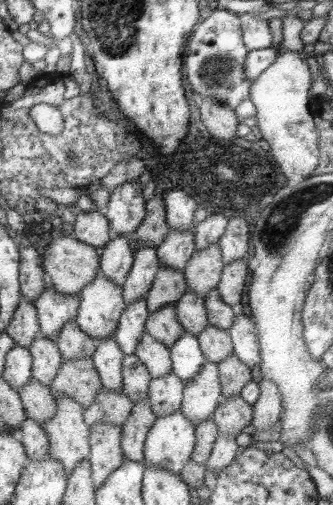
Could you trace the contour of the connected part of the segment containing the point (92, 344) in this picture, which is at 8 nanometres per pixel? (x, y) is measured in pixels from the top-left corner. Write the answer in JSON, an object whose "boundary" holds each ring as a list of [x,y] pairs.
{"boundary":[[[75,318],[67,322],[61,329],[57,337],[53,337],[53,342],[57,344],[61,354],[64,355],[64,362],[68,360],[91,357],[97,348],[97,340],[89,337],[79,328]]]}

